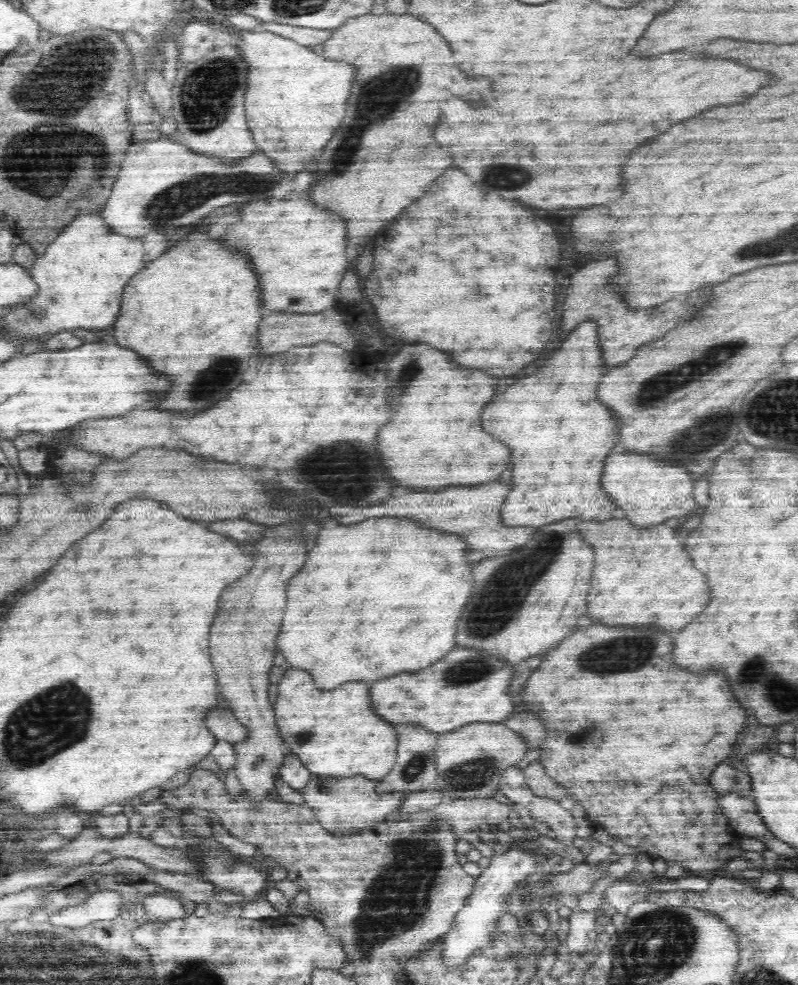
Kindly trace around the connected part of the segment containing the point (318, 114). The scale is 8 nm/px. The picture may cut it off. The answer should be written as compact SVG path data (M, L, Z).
M260 28L240 29L232 47L238 51L238 58L246 62L248 70L244 114L258 152L268 156L272 164L288 176L284 179L296 179L298 172L308 170L310 158L324 148L334 128L338 128L354 68L324 60L292 40Z

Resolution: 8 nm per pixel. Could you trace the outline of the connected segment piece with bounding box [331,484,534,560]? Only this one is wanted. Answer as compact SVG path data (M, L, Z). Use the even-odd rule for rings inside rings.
M482 484L474 488L444 488L442 492L406 492L406 494L392 494L382 502L374 502L370 505L354 506L351 509L348 506L338 507L338 510L332 514L331 520L338 525L355 524L366 519L384 519L388 516L392 516L392 519L402 519L402 522L410 520L428 530L448 532L451 535L458 534L460 540L464 540L464 544L470 546L470 552L464 552L466 560L482 560L482 556L494 556L494 552L510 552L512 548L526 543L526 540L530 540L532 536L534 529L506 528L498 522L498 508L504 496L506 496L506 484Z

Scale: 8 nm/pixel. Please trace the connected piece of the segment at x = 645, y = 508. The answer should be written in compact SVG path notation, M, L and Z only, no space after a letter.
M612 454L604 460L604 494L618 508L624 510L630 524L644 531L650 526L658 526L670 518L684 516L688 510L694 510L692 498L692 480L682 472L682 468L670 468L668 464L658 464L650 456L630 456L630 454Z

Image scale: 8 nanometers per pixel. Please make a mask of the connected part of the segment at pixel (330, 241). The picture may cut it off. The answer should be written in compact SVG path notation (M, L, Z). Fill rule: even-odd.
M252 200L240 208L240 220L230 224L222 246L242 254L260 286L260 308L280 314L308 315L334 308L334 296L348 264L342 244L342 220L310 208L306 200Z

